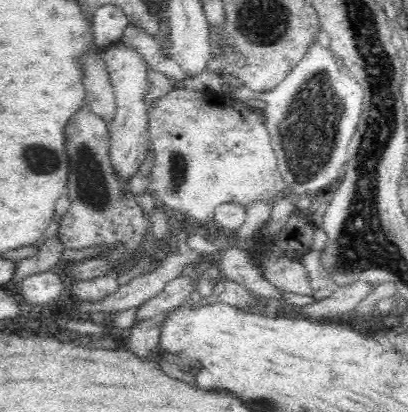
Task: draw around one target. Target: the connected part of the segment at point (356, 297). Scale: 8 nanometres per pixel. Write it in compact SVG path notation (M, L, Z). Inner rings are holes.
M364 281L334 287L329 297L318 300L314 304L308 304L308 306L298 307L298 313L295 316L320 322L330 320L330 318L337 319L346 312L352 312L356 304L360 304L372 290L374 290L374 285Z

